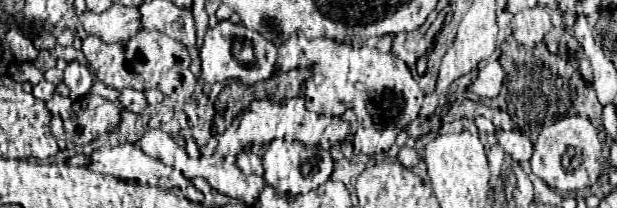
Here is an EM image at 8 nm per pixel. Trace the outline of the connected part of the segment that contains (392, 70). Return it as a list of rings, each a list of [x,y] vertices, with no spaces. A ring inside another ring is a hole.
[[[298,32],[278,48],[278,68],[288,72],[294,66],[312,68],[312,78],[304,86],[304,100],[306,100],[308,110],[334,116],[334,114],[344,112],[344,104],[350,104],[350,108],[356,112],[358,124],[360,124],[356,136],[350,138],[350,140],[352,140],[354,148],[362,148],[360,152],[364,152],[364,154],[388,152],[388,148],[396,140],[396,134],[400,130],[404,130],[418,116],[422,100],[424,100],[424,92],[420,90],[418,82],[412,78],[406,64],[402,60],[398,60],[394,54],[382,54],[376,48],[370,48],[370,46],[352,48],[352,46],[338,44],[338,42],[328,40],[328,38],[308,40],[308,38],[304,38],[304,34]]]

